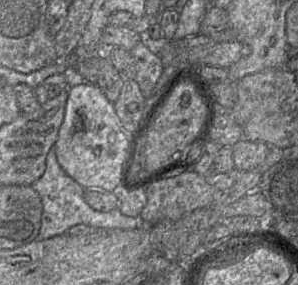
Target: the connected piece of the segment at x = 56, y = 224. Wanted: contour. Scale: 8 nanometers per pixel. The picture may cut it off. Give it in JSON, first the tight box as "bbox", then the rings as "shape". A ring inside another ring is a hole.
{"bbox":[30,146,145,240],"shape":[[[53,146],[46,157],[44,174],[30,186],[39,194],[43,204],[42,224],[37,240],[46,240],[65,234],[75,225],[85,224],[96,229],[138,229],[145,225],[140,216],[128,217],[116,207],[109,212],[100,212],[92,209],[84,200],[85,189],[69,177],[57,161]]]}

